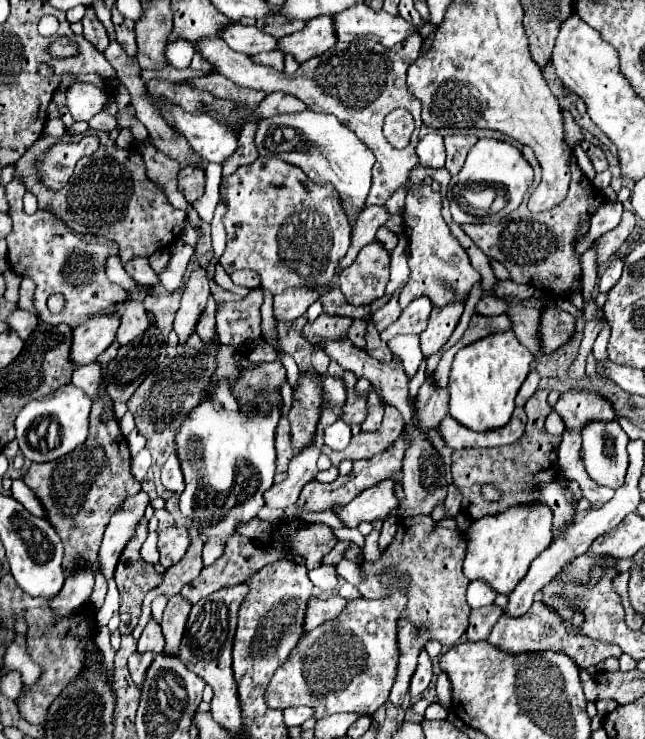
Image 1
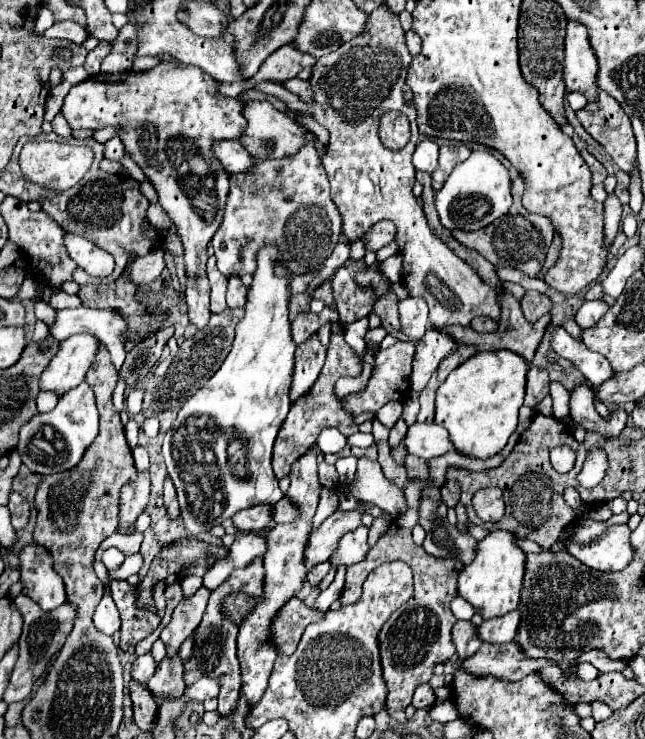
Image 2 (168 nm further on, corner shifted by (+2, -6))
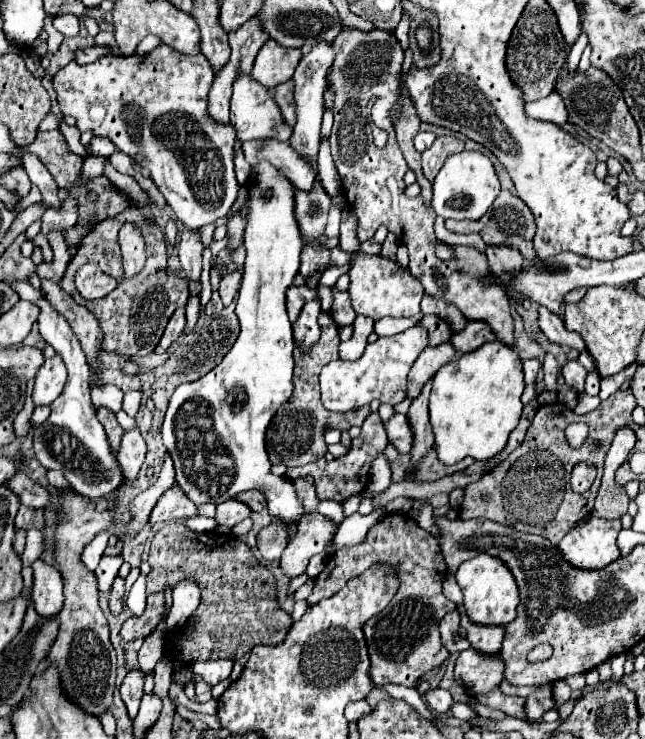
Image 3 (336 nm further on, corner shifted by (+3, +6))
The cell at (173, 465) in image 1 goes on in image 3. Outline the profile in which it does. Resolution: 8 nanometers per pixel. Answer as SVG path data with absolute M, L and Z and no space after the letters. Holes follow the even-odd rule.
M171 486L165 490L165 494L157 500L153 512L151 512L151 524L155 522L171 522L185 516L195 516L197 508L189 502L185 492L181 492L179 486Z

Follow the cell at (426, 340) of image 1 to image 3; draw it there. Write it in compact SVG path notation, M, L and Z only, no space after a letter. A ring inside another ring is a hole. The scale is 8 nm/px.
M443 342L437 346L427 346L421 356L413 362L411 372L409 372L409 384L407 384L407 396L409 398L417 398L417 394L421 392L423 384L435 376L435 372L445 366L447 362L455 360L457 352L453 348L451 342Z

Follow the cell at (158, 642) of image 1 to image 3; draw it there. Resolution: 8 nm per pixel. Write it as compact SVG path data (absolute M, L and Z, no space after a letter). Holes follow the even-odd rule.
M133 668L121 684L121 698L123 698L131 718L135 718L137 710L139 710L139 702L143 696L143 678L145 678L145 674L141 670Z

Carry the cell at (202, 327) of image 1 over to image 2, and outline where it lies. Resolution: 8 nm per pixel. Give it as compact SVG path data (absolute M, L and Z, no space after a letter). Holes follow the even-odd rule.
M186 276L186 304L190 322L202 330L210 320L210 284L206 276L190 278Z

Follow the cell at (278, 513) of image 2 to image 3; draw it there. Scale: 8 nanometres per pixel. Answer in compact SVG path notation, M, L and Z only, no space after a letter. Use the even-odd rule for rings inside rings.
M249 490L249 492L241 492L241 496L237 496L237 500L245 502L253 512L261 512L267 506L265 494L257 492L257 490Z

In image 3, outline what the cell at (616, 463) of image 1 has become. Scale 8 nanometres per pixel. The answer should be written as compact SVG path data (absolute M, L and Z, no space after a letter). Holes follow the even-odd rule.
M569 360L569 362L563 366L563 378L565 378L565 382L567 382L577 394L583 394L587 370L585 370L577 360Z

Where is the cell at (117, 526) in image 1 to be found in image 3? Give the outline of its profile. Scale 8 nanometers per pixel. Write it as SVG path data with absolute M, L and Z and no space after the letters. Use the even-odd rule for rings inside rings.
M137 428L123 434L121 450L117 454L117 462L121 466L125 482L133 482L137 478L137 474L141 470L141 464L145 460L145 452L147 452L147 444L141 438Z

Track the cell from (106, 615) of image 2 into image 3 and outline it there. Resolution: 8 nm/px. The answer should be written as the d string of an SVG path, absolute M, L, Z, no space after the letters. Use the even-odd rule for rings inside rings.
M103 556L95 574L97 574L97 580L99 580L99 590L101 592L109 592L111 590L111 584L119 572L119 566L123 564L123 556Z

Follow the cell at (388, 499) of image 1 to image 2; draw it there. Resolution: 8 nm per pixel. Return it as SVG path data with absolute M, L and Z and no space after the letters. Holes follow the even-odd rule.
M352 510L352 512L334 512L328 520L324 520L316 530L312 530L308 538L308 546L304 550L304 566L306 570L312 570L316 564L326 562L330 554L334 552L338 540L360 526L364 512L362 510Z

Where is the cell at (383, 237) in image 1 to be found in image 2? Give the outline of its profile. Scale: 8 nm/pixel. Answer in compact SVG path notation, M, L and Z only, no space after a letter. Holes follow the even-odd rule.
M389 287L388 294L384 298L380 298L376 304L374 304L374 312L380 316L382 321L382 327L385 328L387 333L401 341L410 340L405 336L400 327L398 306L396 295L392 287Z

